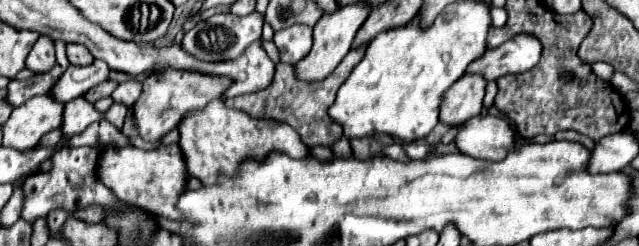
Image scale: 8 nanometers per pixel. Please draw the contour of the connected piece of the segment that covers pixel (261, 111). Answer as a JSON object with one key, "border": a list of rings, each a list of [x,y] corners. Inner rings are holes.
{"border":[[[364,43],[364,45],[356,47],[356,49],[350,49],[350,53],[344,57],[344,61],[324,81],[320,81],[320,83],[318,81],[316,83],[300,81],[296,77],[296,71],[294,71],[292,65],[278,63],[276,65],[274,81],[272,81],[272,85],[268,89],[258,91],[258,93],[250,93],[250,95],[240,95],[240,97],[234,97],[234,99],[226,99],[224,103],[228,107],[240,109],[240,111],[244,111],[244,113],[248,113],[250,117],[256,117],[256,119],[274,119],[274,121],[292,125],[292,129],[298,131],[300,139],[308,147],[312,147],[312,145],[324,145],[324,147],[328,147],[336,139],[342,137],[342,127],[340,127],[340,123],[336,123],[328,115],[328,109],[334,103],[336,91],[340,89],[340,85],[346,81],[346,77],[354,69],[354,65],[364,57],[366,47],[368,47],[368,43]]]}

